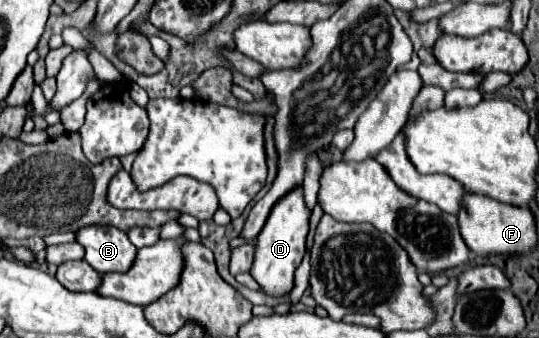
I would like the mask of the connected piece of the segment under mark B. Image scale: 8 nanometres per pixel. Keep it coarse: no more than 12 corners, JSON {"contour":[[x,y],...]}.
{"contour":[[80,228],[76,242],[100,274],[126,272],[136,256],[126,232]]}

